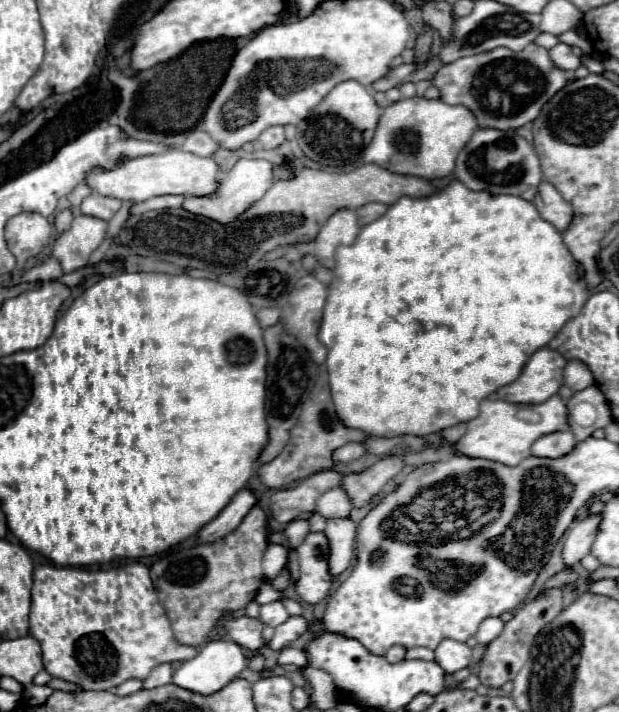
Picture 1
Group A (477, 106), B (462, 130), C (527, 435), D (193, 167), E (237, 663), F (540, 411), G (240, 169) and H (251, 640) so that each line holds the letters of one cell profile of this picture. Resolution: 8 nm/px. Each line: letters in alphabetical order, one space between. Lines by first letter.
A
B
C F
D
E
G
H

